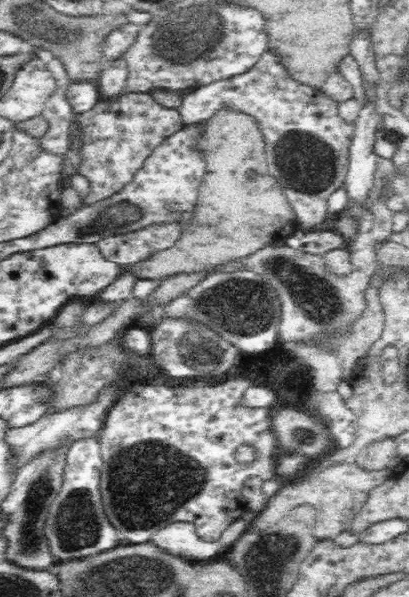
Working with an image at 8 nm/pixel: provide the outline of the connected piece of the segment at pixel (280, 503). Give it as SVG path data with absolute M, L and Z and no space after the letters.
M337 463L336 465L324 468L318 475L305 475L301 485L289 484L283 486L275 496L269 498L265 508L258 512L247 532L254 533L265 530L279 522L281 518L301 503L309 503L316 510L316 525L313 533L319 540L334 539L346 528L350 527L358 512L362 509L363 503L367 500L368 494L383 484L390 473L386 469L380 471L363 471L355 463Z

